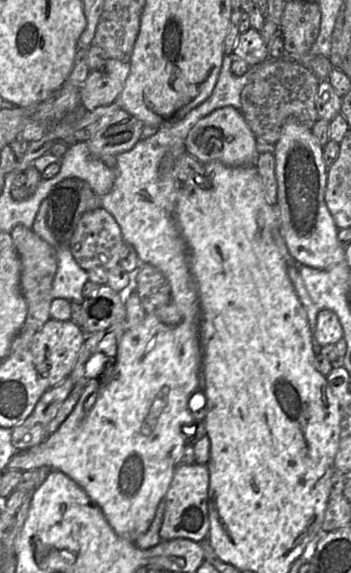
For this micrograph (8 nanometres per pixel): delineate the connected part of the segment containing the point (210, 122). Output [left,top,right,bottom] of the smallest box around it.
[186,106,259,166]

